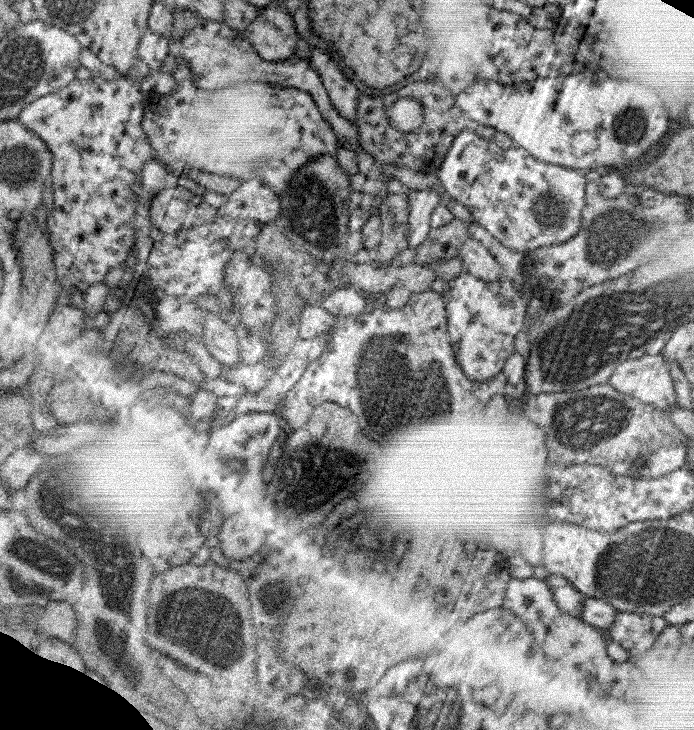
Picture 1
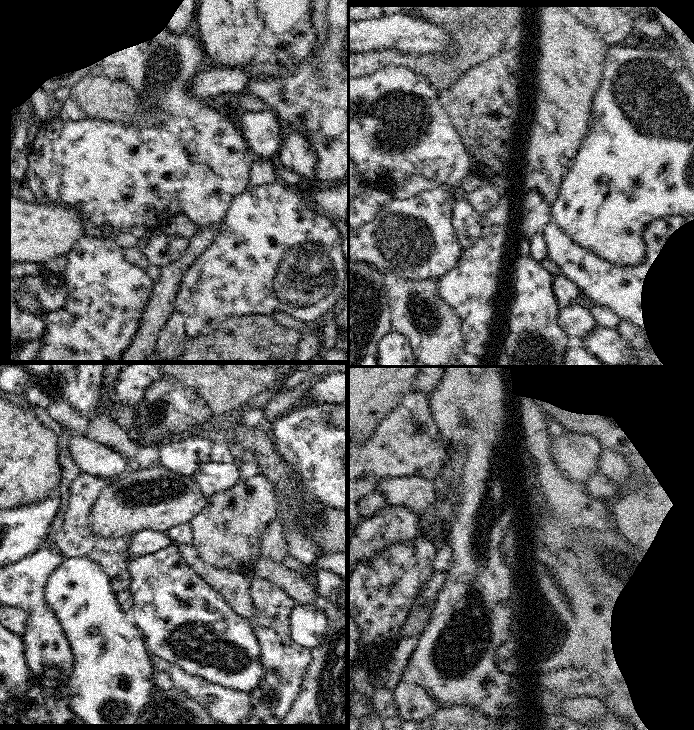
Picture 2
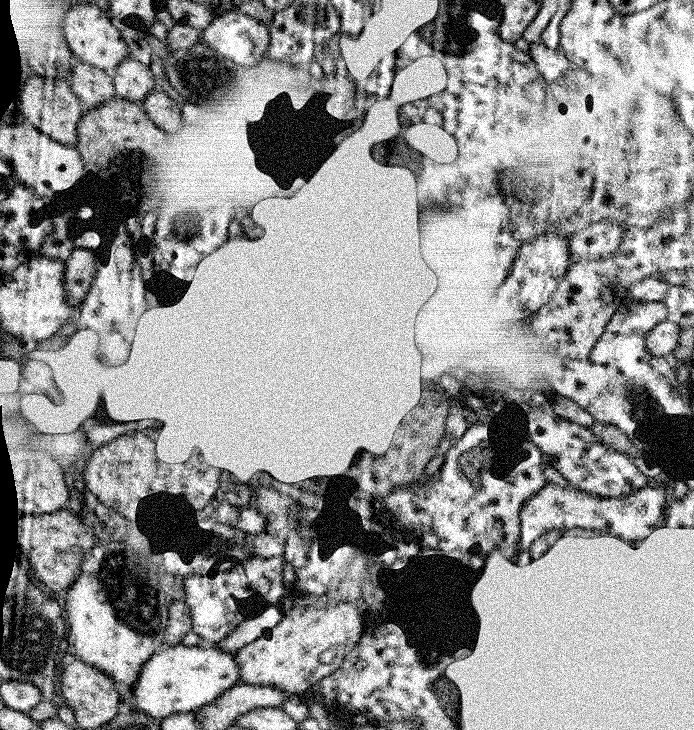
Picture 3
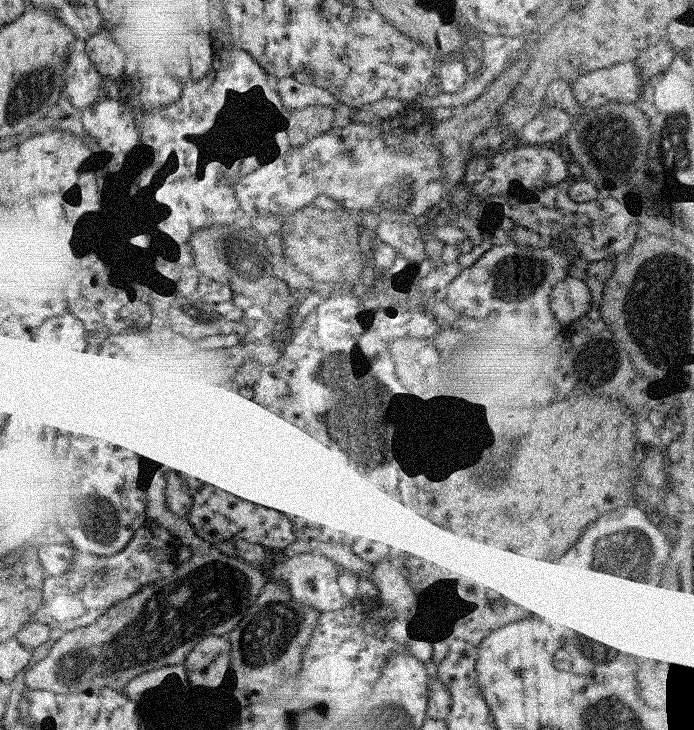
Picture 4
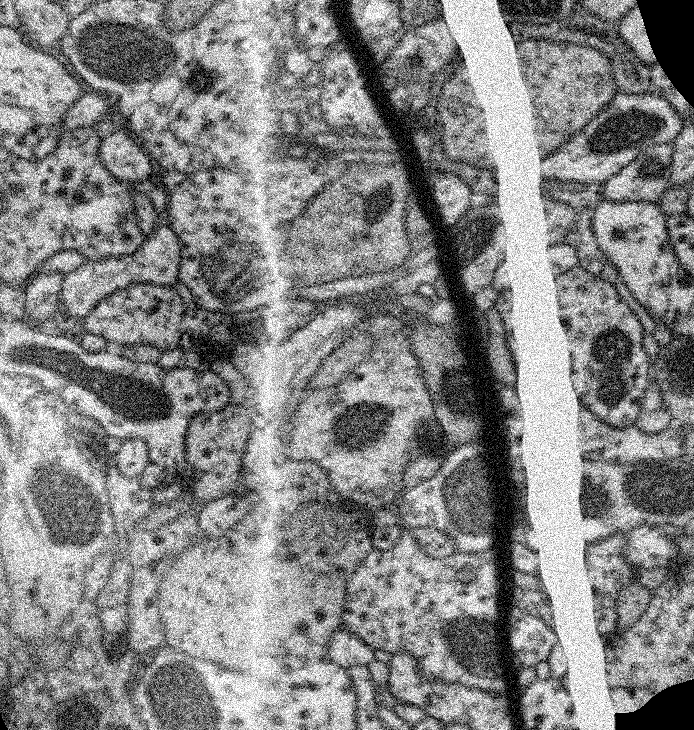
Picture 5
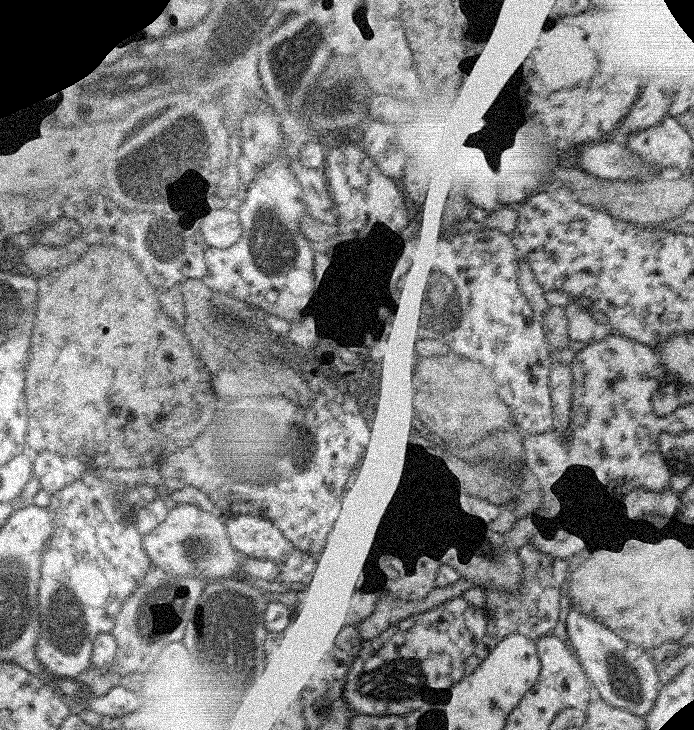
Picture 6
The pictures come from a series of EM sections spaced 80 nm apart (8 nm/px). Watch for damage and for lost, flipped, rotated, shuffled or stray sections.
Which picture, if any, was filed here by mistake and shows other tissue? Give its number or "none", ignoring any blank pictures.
none

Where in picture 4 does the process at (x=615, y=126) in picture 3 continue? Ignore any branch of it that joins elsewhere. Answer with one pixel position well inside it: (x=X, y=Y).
(x=491, y=505)

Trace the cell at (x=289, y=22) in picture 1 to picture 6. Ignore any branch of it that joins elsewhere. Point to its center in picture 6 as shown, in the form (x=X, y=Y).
(x=638, y=504)

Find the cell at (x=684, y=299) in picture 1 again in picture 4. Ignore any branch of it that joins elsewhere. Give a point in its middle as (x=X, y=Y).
(x=208, y=593)

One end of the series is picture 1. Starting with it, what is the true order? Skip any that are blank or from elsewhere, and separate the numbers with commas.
1, 4, 6, 2, 5, 3

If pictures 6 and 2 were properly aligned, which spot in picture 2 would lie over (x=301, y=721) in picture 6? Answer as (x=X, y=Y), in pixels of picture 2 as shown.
(x=284, y=717)

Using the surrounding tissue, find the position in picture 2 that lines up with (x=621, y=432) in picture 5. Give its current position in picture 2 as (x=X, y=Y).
(x=270, y=688)

